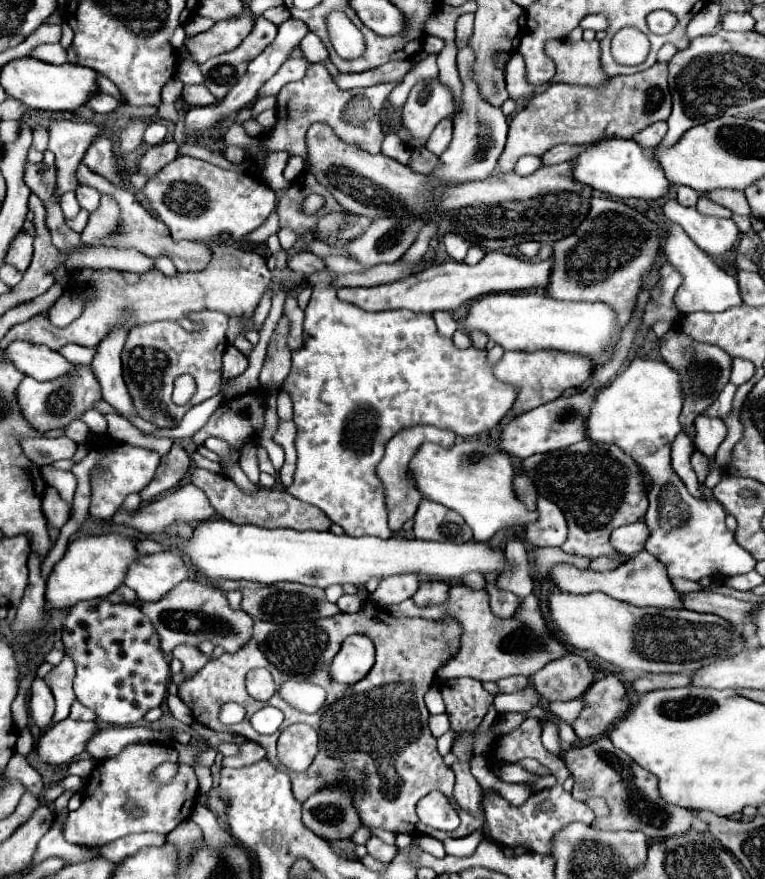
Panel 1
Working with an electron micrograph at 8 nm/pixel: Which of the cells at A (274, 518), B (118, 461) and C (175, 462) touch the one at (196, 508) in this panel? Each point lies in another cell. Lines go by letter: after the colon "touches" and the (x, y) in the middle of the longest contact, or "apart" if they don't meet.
A: touches (206, 497)
B: touches (113, 515)
C: touches (162, 494)

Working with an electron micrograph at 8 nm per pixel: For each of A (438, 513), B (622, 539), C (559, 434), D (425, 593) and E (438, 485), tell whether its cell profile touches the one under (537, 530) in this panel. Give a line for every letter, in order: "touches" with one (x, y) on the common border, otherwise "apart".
A: apart
B: apart
C: apart
D: apart
E: touches (534, 522)

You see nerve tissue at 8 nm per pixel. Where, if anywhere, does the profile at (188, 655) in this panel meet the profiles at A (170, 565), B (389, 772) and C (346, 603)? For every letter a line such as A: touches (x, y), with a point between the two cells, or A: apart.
A: apart
B: touches (196, 673)
C: apart

